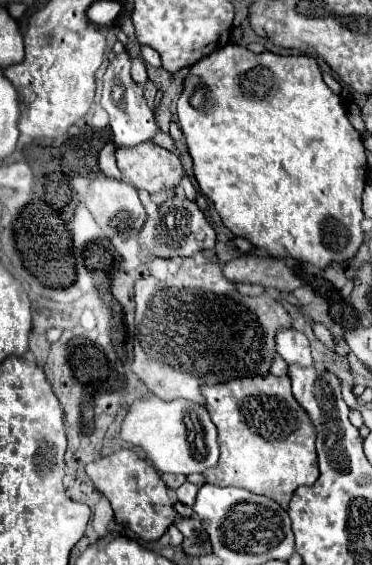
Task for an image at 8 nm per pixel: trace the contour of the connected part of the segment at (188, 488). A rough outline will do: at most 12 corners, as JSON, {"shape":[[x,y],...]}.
{"shape":[[184,482],[176,490],[178,500],[192,506],[198,486]]}

